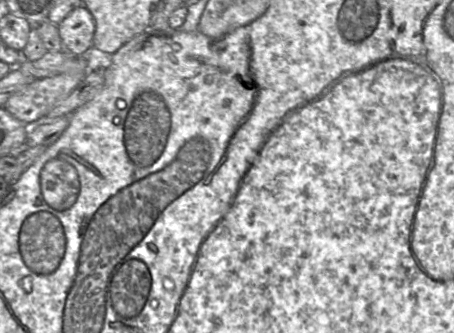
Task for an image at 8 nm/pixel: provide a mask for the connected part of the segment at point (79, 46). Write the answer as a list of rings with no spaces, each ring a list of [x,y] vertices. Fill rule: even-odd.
[[[84,5],[74,9],[57,27],[63,50],[82,55],[93,46],[94,18]]]

